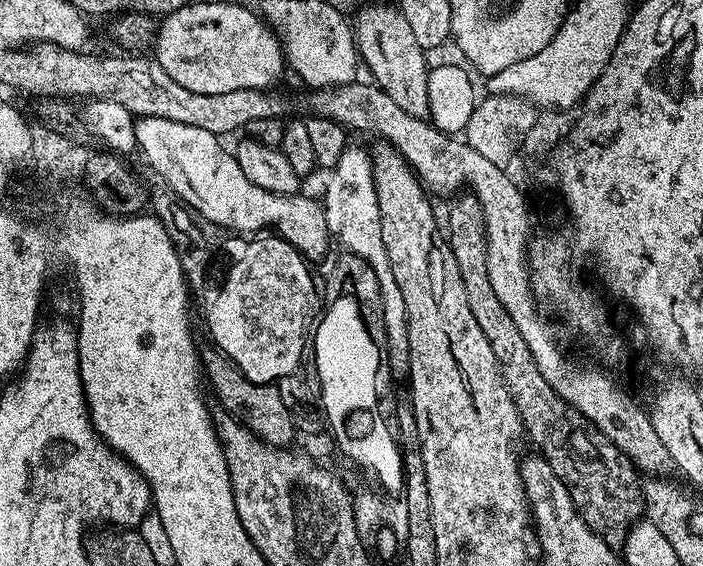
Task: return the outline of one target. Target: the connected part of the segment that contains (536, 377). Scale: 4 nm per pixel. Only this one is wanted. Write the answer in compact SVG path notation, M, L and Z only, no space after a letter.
M460 194L451 201L448 208L448 232L446 228L446 244L452 247L452 260L460 271L459 291L466 294L474 319L486 334L486 342L490 342L490 350L494 350L494 358L500 363L500 373L516 403L520 421L524 423L527 439L536 443L535 451L543 456L544 461L562 478L566 492L574 502L579 516L589 529L614 548L621 547L628 534L628 529L643 517L644 496L638 469L602 434L592 426L580 411L567 404L559 394L550 390L546 378L538 371L538 362L534 362L534 354L530 354L530 346L526 346L526 338L518 326L514 326L514 318L506 314L506 306L498 302L498 294L490 287L490 274L486 274L486 234L482 206L471 194Z

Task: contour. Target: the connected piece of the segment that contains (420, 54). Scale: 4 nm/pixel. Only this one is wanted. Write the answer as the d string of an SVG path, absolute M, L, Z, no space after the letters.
M368 4L357 7L354 13L354 39L359 59L368 67L376 87L381 88L398 106L411 116L427 117L427 78L430 69L426 50L418 46L410 22L400 13L399 7L388 4Z

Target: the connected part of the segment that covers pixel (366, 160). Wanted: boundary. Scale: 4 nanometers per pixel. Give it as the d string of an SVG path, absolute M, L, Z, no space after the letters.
M353 146L346 147L329 176L332 177L322 195L329 237L334 238L335 243L337 240L341 249L361 256L374 270L382 290L391 289L394 285L394 270L390 270L390 258L386 258L386 246L382 242L382 222L378 214L378 198L369 153Z

